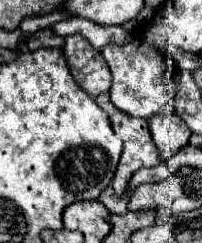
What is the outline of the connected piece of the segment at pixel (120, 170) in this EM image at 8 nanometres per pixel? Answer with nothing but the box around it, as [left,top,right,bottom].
[96,92,160,198]

